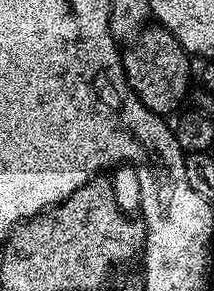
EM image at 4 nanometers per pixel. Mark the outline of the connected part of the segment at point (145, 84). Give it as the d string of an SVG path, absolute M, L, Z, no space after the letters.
M149 24L139 33L137 40L122 51L123 71L131 90L154 114L170 115L170 110L179 106L179 101L188 94L193 86L192 59L187 49L182 46L164 26Z

